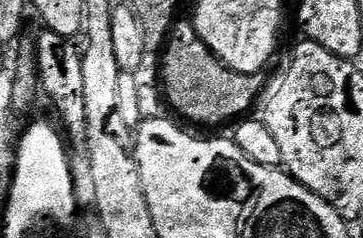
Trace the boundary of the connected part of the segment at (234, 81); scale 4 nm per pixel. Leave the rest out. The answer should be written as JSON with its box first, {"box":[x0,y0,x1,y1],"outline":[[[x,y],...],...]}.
{"box":[161,20,263,126],"outline":[[[191,20],[174,23],[161,54],[161,78],[162,74],[161,90],[166,105],[172,111],[175,109],[180,119],[188,118],[199,126],[223,126],[226,122],[242,119],[246,115],[243,113],[258,100],[263,90],[262,73],[248,78],[248,75],[229,68],[203,43]]]}

